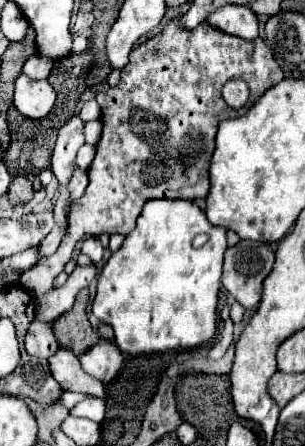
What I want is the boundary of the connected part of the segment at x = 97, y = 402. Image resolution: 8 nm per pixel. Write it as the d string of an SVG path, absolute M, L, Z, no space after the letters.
M87 397L85 401L77 403L73 409L71 409L71 415L75 417L83 417L83 419L91 419L95 423L101 423L103 417L105 417L105 401L103 399L97 399L97 397Z

